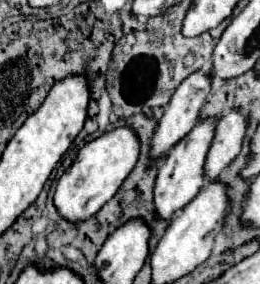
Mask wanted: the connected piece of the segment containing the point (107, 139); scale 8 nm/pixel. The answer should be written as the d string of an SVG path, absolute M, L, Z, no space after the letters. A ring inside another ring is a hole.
M129 126L113 128L105 134L101 134L99 138L87 142L79 150L79 154L77 154L75 162L71 164L71 168L67 170L67 174L63 174L59 178L59 184L55 190L55 206L57 206L59 214L71 222L93 216L121 188L121 184L125 182L125 178L137 164L139 150L141 150L139 138L137 138L137 134L133 134L133 130Z

